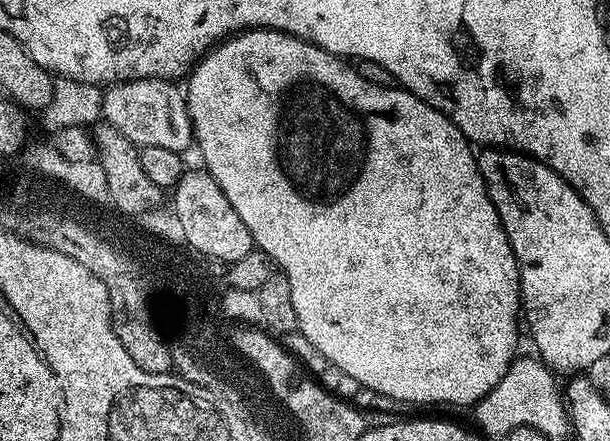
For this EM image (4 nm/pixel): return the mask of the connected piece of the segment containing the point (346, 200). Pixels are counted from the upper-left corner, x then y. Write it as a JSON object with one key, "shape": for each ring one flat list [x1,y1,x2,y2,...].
{"shape":[[251,28,242,30,220,41,216,46,210,47,192,65,189,81,183,84,185,95,185,106,189,111,189,118,193,123,193,139,195,148,201,151,201,160,204,171,211,174,227,196,227,202,239,214,243,226,251,234,254,245,269,257,270,261,279,269,280,274,290,283,291,303,294,306,295,318,297,319,296,331,306,336,307,342,315,346,315,350,323,354,344,374,349,374,355,378,362,388,370,388,380,394,387,394,388,397,403,399,410,406,417,404,469,404,476,405,478,400,487,395,492,388,507,374,510,364,515,359,513,347,517,344,517,320,519,324,519,313,521,312,521,275,517,269,517,259,509,245,507,234,501,228,501,219,495,210,495,206,489,200,485,192,483,178,477,172,477,157,465,135,450,122,439,110,435,110,427,102,423,102,415,94,405,91,400,86,384,88,375,86,375,82,367,82,367,78,359,78,359,74,353,69,352,63,346,62,340,56,332,56,327,50,323,50,317,44,312,44,309,40,300,40,298,36,292,36,286,32,276,32,273,28]]}

